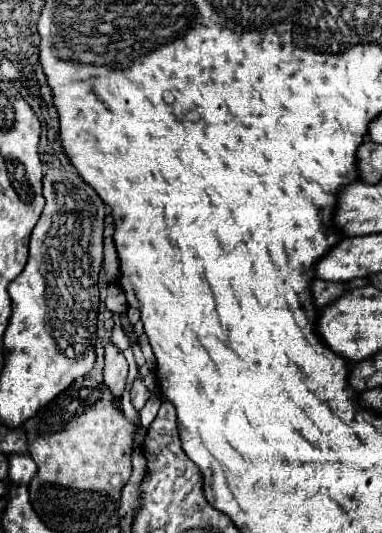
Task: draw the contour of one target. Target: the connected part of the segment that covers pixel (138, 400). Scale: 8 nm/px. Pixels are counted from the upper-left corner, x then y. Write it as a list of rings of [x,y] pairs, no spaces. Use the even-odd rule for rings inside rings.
[[[137,376],[137,378],[135,378],[135,382],[131,384],[131,402],[133,402],[135,410],[141,410],[141,408],[145,406],[145,402],[147,402],[147,400],[149,400],[149,390],[147,390],[147,386],[145,386],[143,378],[141,378],[141,376]]]

